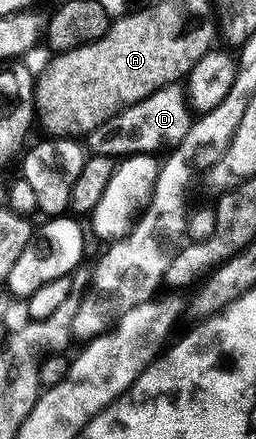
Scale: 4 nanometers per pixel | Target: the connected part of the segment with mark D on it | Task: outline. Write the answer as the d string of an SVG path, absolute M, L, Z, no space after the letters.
M180 84L165 85L147 99L128 105L88 134L88 148L103 157L124 159L134 153L156 154L156 149L161 149L164 145L180 146L191 124L189 111L191 112L191 105L186 90Z

